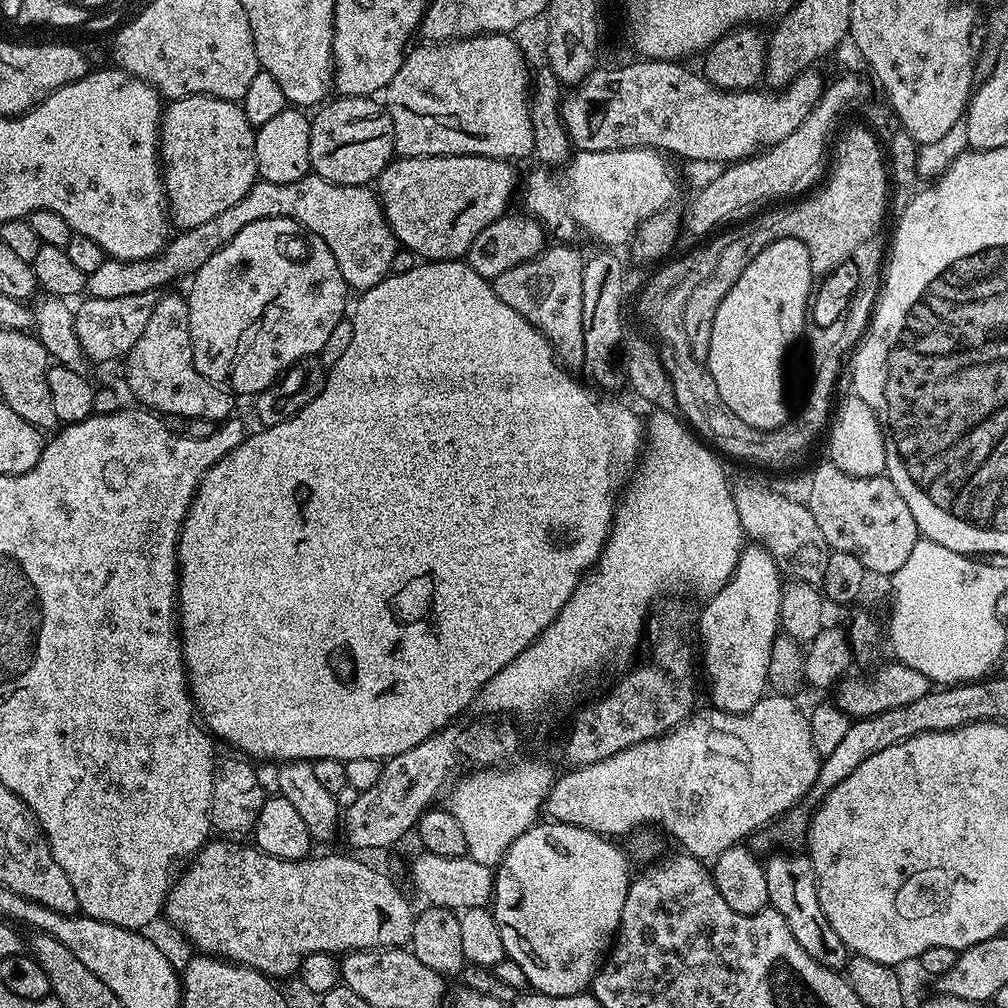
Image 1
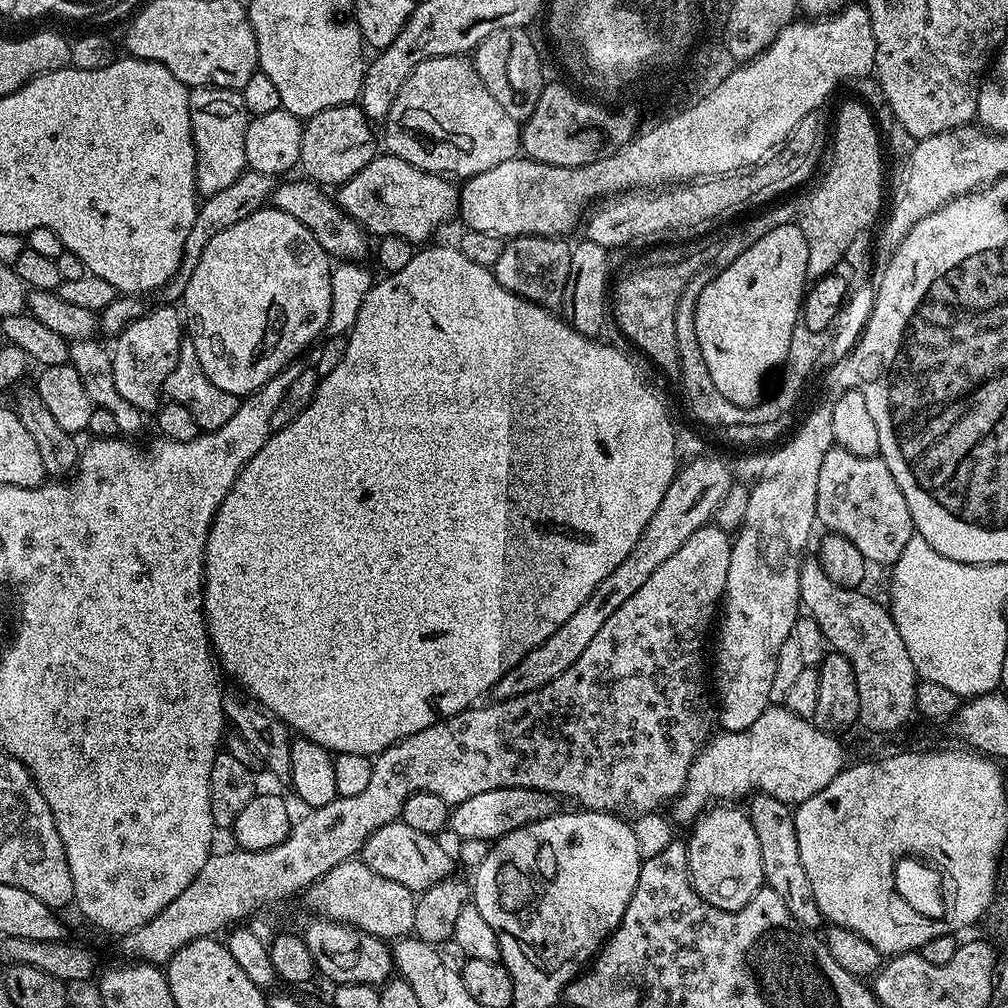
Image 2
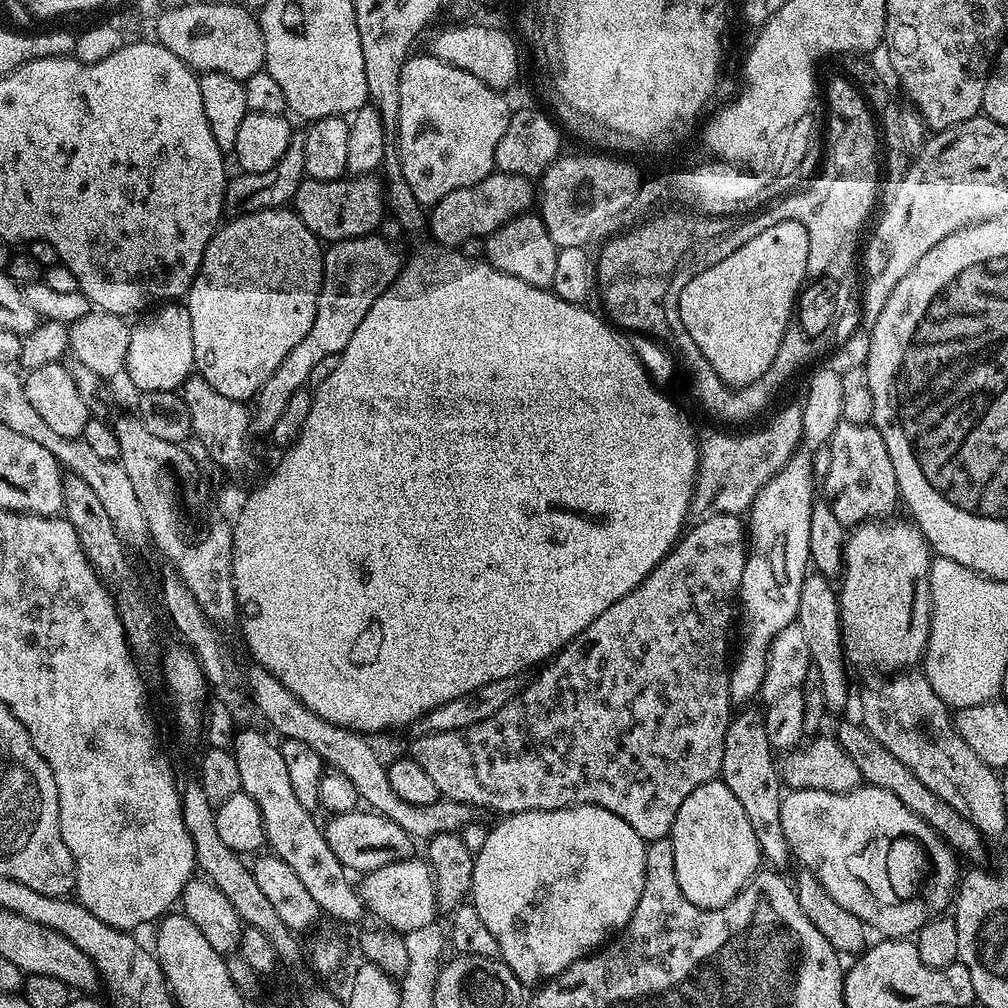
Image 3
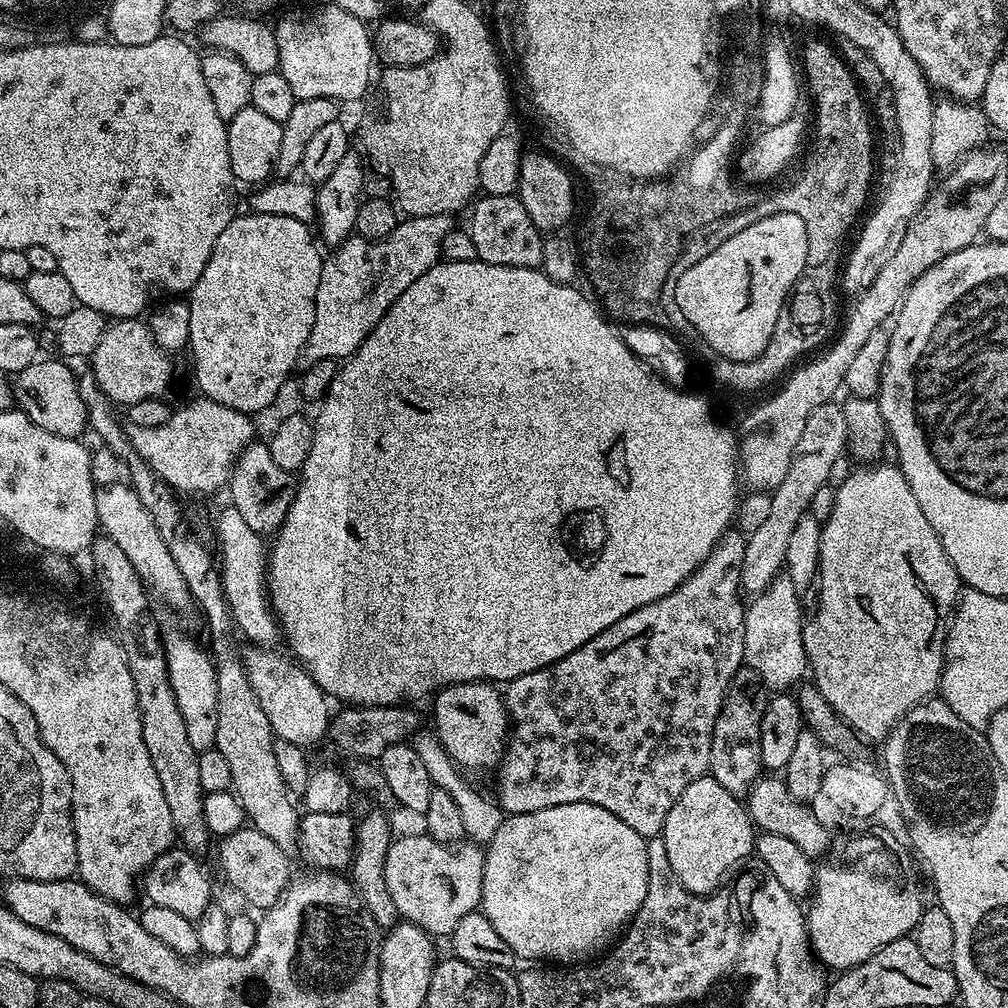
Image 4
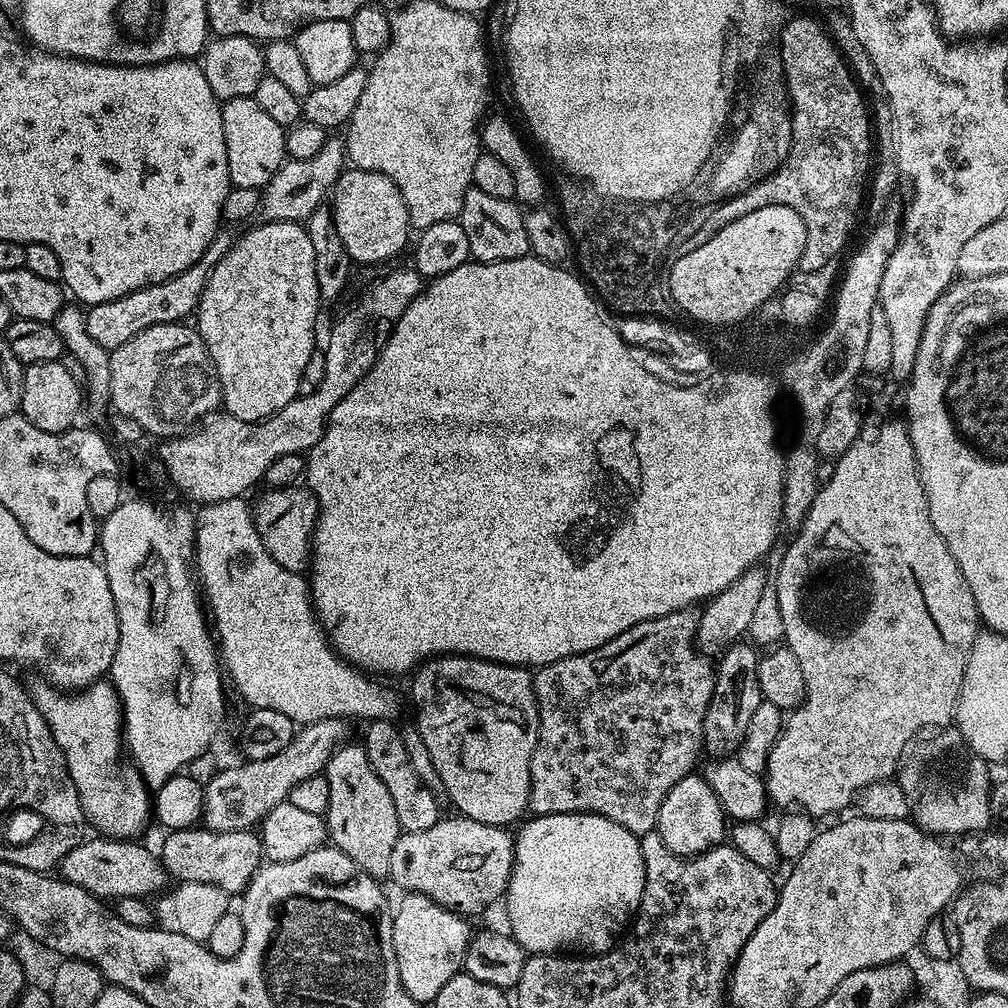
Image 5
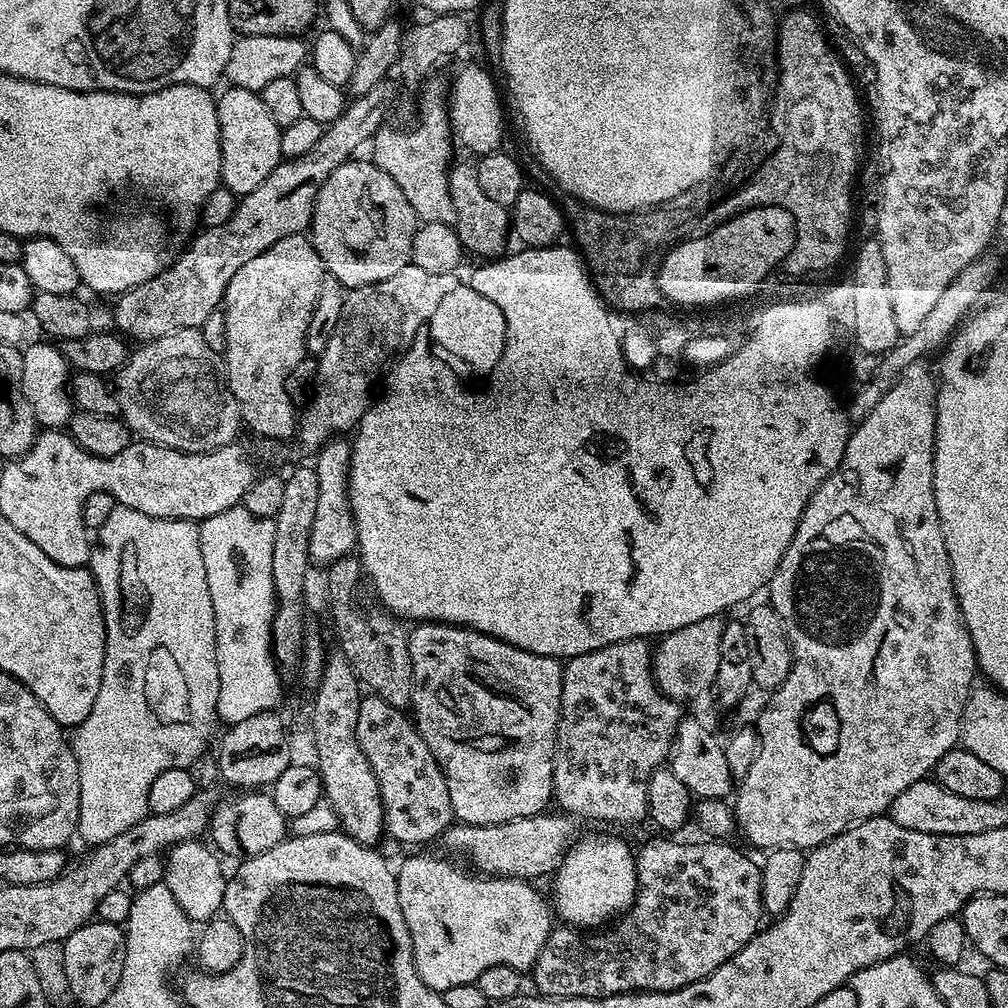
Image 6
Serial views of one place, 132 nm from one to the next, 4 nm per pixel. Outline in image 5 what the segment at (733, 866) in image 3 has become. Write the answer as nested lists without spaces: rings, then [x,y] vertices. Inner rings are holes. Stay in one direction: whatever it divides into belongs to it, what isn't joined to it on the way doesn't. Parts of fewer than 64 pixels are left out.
[[[693,774],[682,778],[682,782],[678,782],[678,786],[674,786],[670,794],[666,794],[666,802],[662,802],[662,810],[658,810],[654,830],[674,854],[697,856],[710,851],[717,844],[725,843],[724,807],[718,802],[714,790],[710,790],[710,786],[704,781],[703,775]]]

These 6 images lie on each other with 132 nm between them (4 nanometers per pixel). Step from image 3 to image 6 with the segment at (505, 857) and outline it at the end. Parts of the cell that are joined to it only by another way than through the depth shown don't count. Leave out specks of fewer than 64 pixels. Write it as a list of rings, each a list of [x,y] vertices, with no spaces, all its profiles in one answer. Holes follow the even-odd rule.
[[[582,836],[564,853],[554,873],[550,903],[565,925],[596,930],[612,915],[627,912],[636,900],[636,852],[616,836]]]

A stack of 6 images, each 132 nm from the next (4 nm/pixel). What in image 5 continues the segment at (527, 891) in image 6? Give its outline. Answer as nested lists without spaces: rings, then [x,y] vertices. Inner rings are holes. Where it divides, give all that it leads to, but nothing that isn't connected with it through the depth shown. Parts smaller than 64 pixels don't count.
[[[409,892],[401,897],[400,905],[395,905],[392,918],[398,974],[402,986],[406,986],[406,994],[428,1006],[438,998],[438,990],[442,990],[450,978],[462,971],[464,955],[468,943],[472,941],[474,928],[468,925],[471,923],[461,913],[444,908],[429,896]]]

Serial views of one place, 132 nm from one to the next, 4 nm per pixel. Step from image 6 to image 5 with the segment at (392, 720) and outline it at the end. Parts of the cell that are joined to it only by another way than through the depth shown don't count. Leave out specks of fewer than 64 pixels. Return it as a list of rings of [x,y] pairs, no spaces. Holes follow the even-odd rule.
[[[391,719],[373,720],[367,725],[362,743],[366,754],[370,758],[370,766],[374,766],[374,774],[382,778],[382,786],[386,786],[391,800],[394,801],[394,810],[398,814],[398,822],[404,832],[430,830],[442,819],[437,793],[418,778],[414,766],[410,766],[410,754],[406,754],[404,737],[401,729],[395,728]]]

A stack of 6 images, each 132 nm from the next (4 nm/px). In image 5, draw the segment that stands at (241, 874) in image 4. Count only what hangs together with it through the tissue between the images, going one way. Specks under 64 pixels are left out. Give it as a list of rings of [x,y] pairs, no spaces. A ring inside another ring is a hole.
[[[203,826],[191,828],[178,828],[167,833],[164,845],[158,848],[160,861],[164,863],[169,877],[173,881],[183,883],[210,883],[220,887],[222,891],[229,894],[244,892],[248,884],[254,878],[254,874],[262,867],[265,859],[264,848],[260,844],[260,837],[255,831],[245,830],[243,832],[211,832]]]

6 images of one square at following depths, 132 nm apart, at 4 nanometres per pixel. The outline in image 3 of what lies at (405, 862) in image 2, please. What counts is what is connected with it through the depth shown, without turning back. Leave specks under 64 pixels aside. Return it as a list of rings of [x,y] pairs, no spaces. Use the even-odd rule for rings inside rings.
[[[357,810],[332,816],[329,821],[329,824],[323,825],[324,837],[330,850],[334,850],[339,862],[347,870],[367,874],[382,866],[390,866],[392,862],[409,859],[413,855],[412,837],[406,834],[406,830],[402,830],[402,826],[394,826],[390,818],[379,816],[377,812]]]

